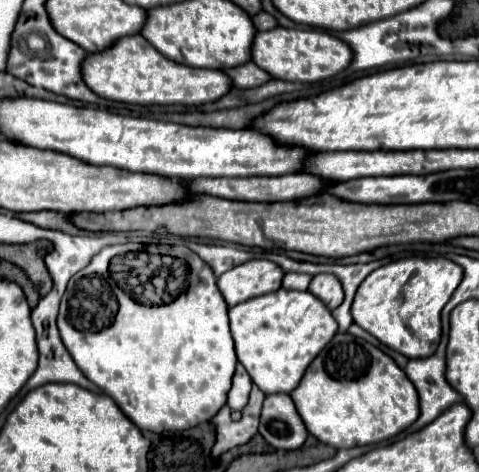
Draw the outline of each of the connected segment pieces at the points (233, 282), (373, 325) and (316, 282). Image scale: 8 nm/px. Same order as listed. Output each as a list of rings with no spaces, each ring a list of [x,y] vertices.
[[[248,260],[218,278],[218,288],[232,308],[234,304],[246,302],[250,298],[276,292],[282,288],[284,272],[278,264],[270,260]]]
[[[402,258],[376,268],[358,288],[352,318],[368,334],[406,358],[434,354],[440,342],[440,312],[462,282],[462,266],[448,258]]]
[[[318,274],[318,276],[314,276],[308,290],[316,298],[320,298],[328,306],[328,310],[334,310],[344,300],[342,284],[338,282],[338,278],[334,274]]]

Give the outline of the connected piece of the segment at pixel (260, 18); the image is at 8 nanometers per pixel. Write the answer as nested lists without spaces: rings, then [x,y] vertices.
[[[262,12],[262,14],[254,16],[254,18],[252,18],[252,22],[254,22],[254,26],[256,26],[260,32],[262,32],[262,30],[272,30],[272,28],[276,28],[276,26],[278,26],[276,18],[274,18],[274,16],[270,16],[270,14],[266,14],[266,12]]]

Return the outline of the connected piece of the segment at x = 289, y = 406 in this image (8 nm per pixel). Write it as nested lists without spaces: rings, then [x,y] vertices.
[[[290,394],[266,396],[258,432],[272,448],[278,450],[298,450],[308,436]]]

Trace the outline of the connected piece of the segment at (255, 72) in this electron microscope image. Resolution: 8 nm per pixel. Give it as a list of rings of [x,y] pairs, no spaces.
[[[252,62],[248,64],[242,64],[238,68],[230,68],[230,70],[224,70],[236,88],[256,88],[256,86],[262,86],[266,82],[270,82],[270,74],[266,76],[266,72],[260,68],[260,66],[254,66]]]

